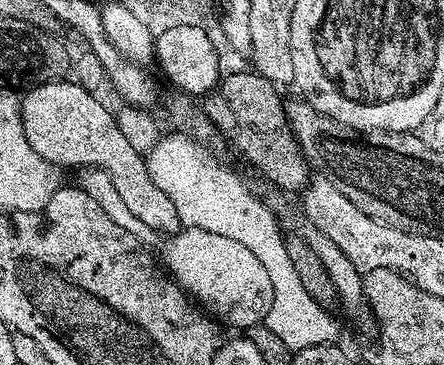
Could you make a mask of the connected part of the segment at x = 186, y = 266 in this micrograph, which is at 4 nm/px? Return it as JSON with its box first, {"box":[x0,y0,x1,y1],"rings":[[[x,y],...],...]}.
{"box":[163,228,274,328],"rings":[[[195,228],[181,229],[165,242],[163,261],[168,273],[213,319],[221,323],[245,322],[248,328],[267,319],[274,300],[272,277],[246,244]]]}

